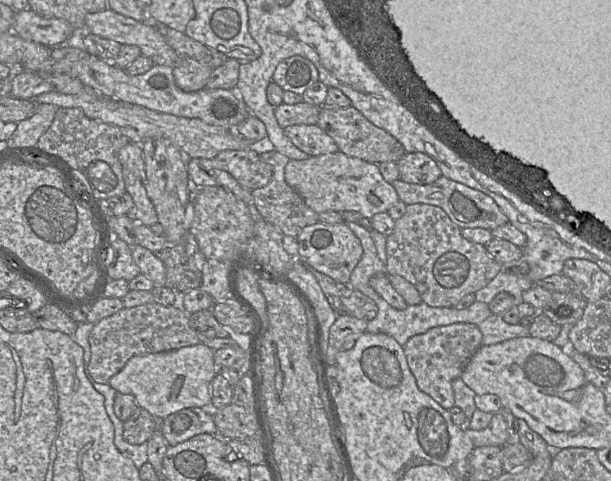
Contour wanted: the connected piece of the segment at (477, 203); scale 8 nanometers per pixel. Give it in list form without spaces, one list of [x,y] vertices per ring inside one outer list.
[[[443,175],[427,185],[407,183],[398,179],[391,184],[399,200],[406,205],[429,204],[440,207],[458,228],[484,228],[493,230],[508,222],[507,216],[499,209],[497,203],[486,194],[462,183],[450,180]]]

